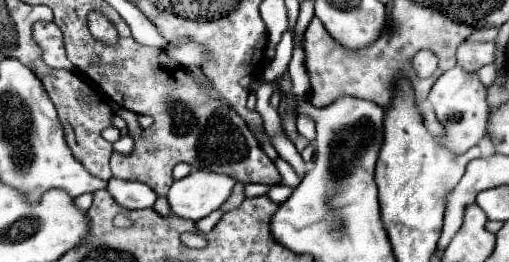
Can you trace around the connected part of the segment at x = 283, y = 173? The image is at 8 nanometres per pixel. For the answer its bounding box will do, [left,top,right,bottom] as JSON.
[276,159,300,189]

